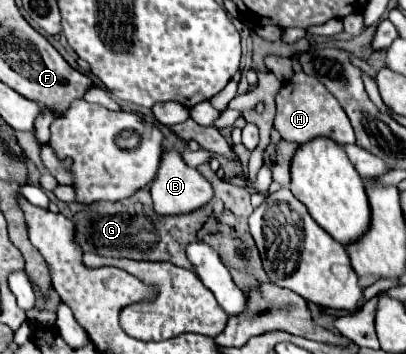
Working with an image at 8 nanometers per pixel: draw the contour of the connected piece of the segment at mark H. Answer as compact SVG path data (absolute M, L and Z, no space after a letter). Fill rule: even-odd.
M297 71L291 81L283 83L275 101L277 101L275 129L281 133L283 139L309 143L317 137L327 137L339 145L345 145L347 141L355 143L355 133L343 107L337 103L333 95L329 95L329 91L315 77L309 77L303 71Z

